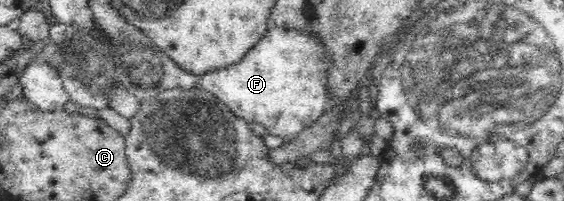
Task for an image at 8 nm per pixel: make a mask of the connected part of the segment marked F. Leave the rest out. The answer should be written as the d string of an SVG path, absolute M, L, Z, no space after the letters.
M271 26L239 61L198 76L198 83L200 87L226 104L238 118L248 124L262 124L270 134L289 141L312 126L326 109L332 108L332 104L329 104L327 100L327 94L330 93L327 92L326 86L328 68L330 68L329 60L327 60L325 48L317 38L297 30L284 30Z

